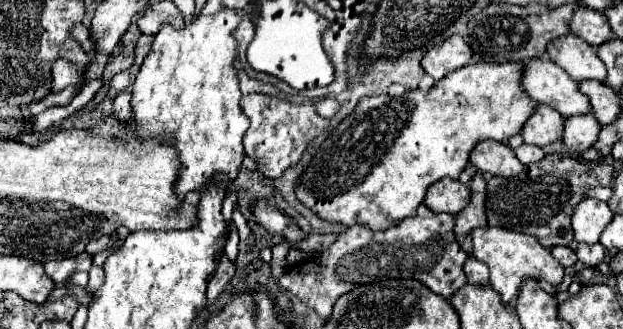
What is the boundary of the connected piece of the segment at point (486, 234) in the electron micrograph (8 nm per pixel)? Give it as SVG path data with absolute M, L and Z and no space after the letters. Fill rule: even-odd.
M480 227L472 229L472 257L486 263L490 269L490 285L494 291L502 295L504 303L512 303L518 295L520 281L524 277L534 277L548 281L550 285L558 287L564 277L564 267L550 255L550 249L544 249L534 237L528 237L518 231L502 229L502 227Z

